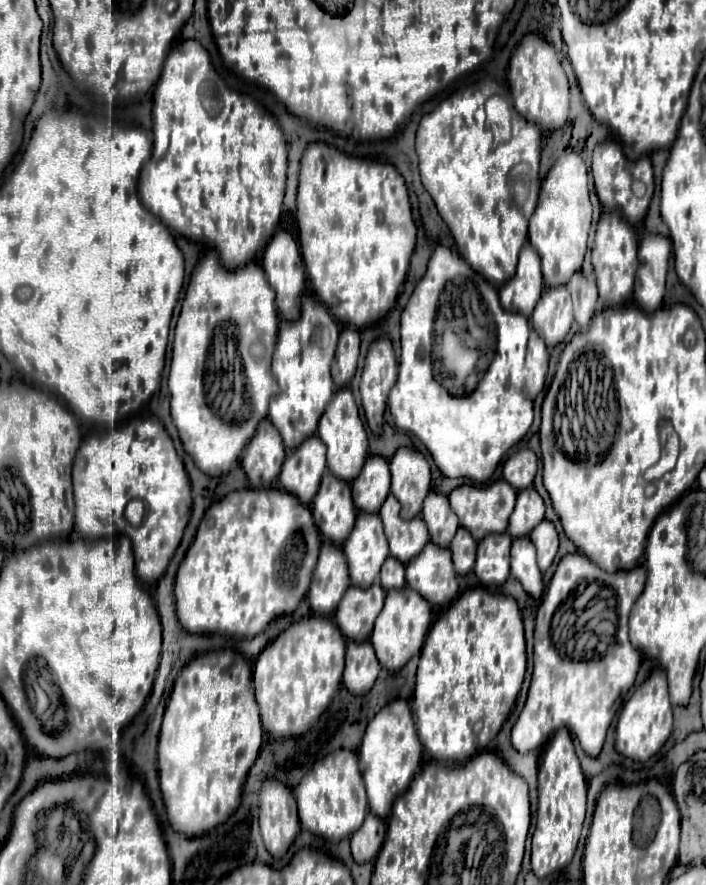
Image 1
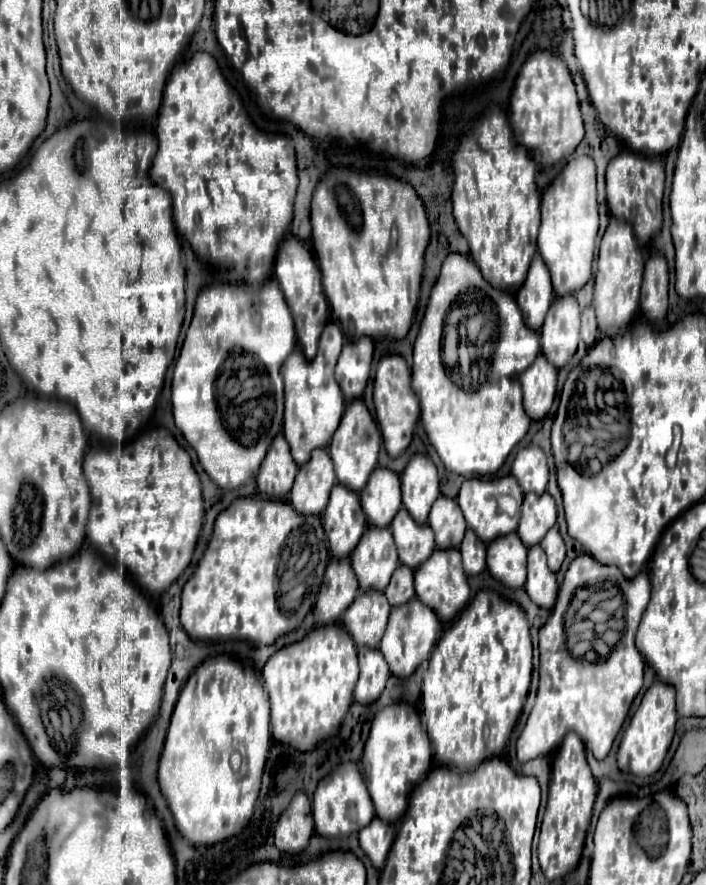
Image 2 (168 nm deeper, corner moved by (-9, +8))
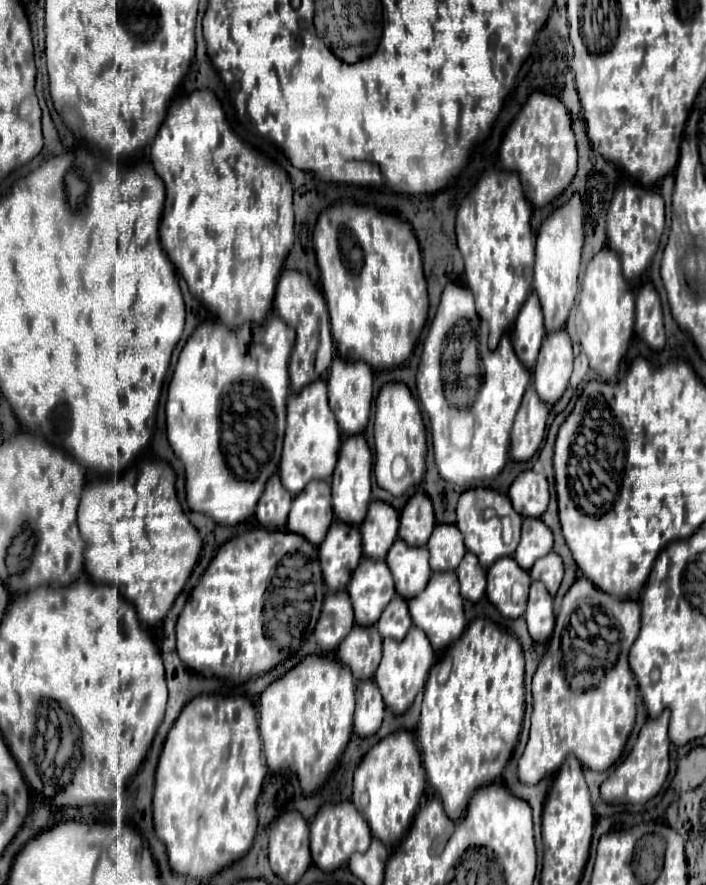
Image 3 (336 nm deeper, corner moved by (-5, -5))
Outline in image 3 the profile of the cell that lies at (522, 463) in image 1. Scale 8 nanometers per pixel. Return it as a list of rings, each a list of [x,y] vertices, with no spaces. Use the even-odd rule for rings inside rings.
[[[533,469],[519,473],[509,487],[509,499],[521,517],[541,517],[549,503],[545,475]]]

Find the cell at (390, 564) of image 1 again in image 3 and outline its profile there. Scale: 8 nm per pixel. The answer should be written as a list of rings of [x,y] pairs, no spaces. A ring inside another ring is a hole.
[[[395,595],[387,603],[387,607],[381,613],[381,619],[377,621],[381,637],[391,637],[391,639],[403,639],[411,625],[413,623],[407,611],[407,601],[401,595]]]

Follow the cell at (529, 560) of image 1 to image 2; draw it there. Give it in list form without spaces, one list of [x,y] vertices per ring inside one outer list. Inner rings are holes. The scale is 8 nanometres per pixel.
[[[533,546],[529,550],[529,564],[527,564],[529,576],[527,576],[527,584],[525,584],[525,592],[529,594],[529,598],[539,606],[539,608],[547,608],[551,610],[557,598],[557,580],[555,574],[547,568],[547,560],[545,560],[545,552],[541,550],[541,546]]]

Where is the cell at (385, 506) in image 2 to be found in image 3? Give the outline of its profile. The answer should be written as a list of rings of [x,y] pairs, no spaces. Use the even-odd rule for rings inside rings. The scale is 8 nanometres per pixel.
[[[373,501],[359,527],[363,537],[363,555],[383,559],[391,543],[397,539],[399,513],[385,501]]]

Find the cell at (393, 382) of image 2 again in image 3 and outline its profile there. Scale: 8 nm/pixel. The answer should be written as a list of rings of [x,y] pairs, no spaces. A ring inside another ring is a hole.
[[[385,383],[375,399],[375,467],[373,471],[379,487],[383,487],[395,497],[407,493],[411,487],[415,487],[423,479],[425,453],[427,453],[425,425],[423,425],[417,401],[413,399],[405,383]],[[397,457],[405,457],[405,463],[407,463],[407,471],[403,473],[403,477],[395,477],[393,473],[393,463]]]

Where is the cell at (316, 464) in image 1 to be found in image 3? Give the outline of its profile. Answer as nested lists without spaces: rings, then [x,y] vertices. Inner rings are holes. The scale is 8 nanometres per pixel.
[[[313,481],[299,495],[293,497],[293,505],[287,519],[287,529],[305,535],[313,545],[325,539],[325,531],[333,521],[331,487],[325,481]]]

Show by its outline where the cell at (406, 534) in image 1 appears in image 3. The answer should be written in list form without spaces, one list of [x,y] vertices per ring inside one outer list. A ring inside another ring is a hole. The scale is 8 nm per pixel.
[[[395,539],[385,561],[393,573],[395,589],[403,599],[411,599],[425,589],[431,577],[427,547],[409,547],[403,539]]]

